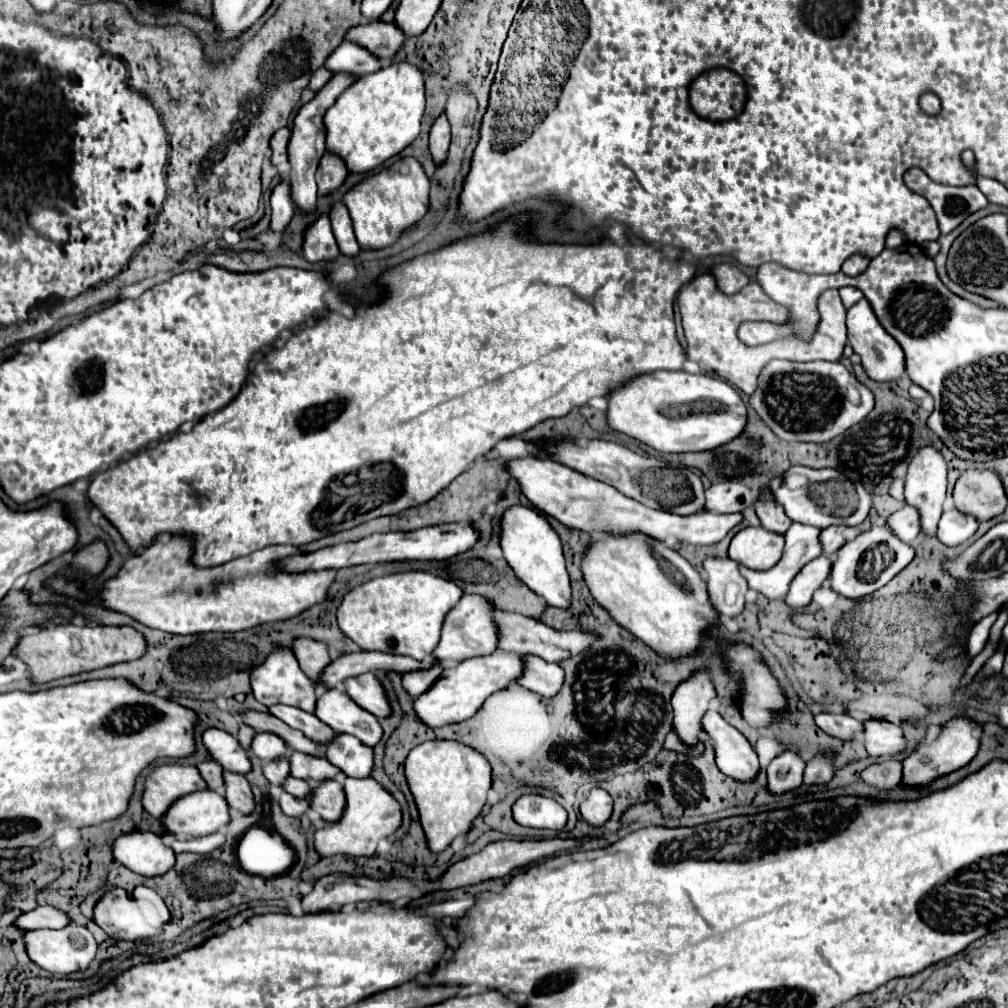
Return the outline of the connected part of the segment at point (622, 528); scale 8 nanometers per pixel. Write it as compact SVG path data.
M524 456L520 460L510 460L506 470L512 478L518 480L522 494L544 514L560 520L568 528L576 528L582 532L606 532L606 534L630 534L642 532L656 540L666 540L674 536L686 544L716 544L720 542L734 526L742 522L742 514L708 514L696 512L690 516L678 516L664 510L652 510L638 500L632 500L616 488L582 476L580 472L570 470L550 458Z

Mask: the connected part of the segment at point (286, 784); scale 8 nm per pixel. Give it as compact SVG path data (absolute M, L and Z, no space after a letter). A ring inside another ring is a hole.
M288 776L288 778L282 782L282 790L286 790L288 794L292 794L292 796L296 796L296 798L306 798L312 788L308 786L308 782L296 780L296 778Z

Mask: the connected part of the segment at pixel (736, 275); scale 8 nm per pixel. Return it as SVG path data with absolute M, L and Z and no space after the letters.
M716 264L710 274L714 274L716 284L720 288L720 292L724 294L736 294L740 288L744 288L748 284L748 276L744 272L740 272L736 266L732 264Z

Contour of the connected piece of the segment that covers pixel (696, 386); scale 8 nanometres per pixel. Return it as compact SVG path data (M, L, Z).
M648 372L624 382L608 394L606 422L658 452L704 452L740 436L746 424L746 406L740 394L724 380L708 374Z

